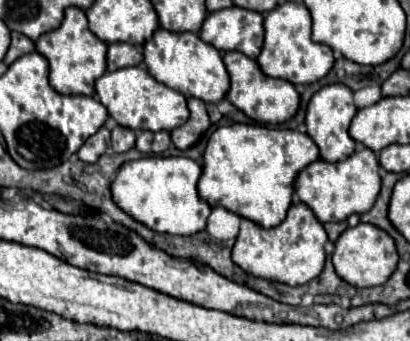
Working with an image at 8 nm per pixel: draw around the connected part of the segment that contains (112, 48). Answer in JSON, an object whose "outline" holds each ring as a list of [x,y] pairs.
{"outline":[[[110,44],[108,46],[108,70],[118,70],[126,66],[140,66],[144,62],[142,52],[132,44]]]}

